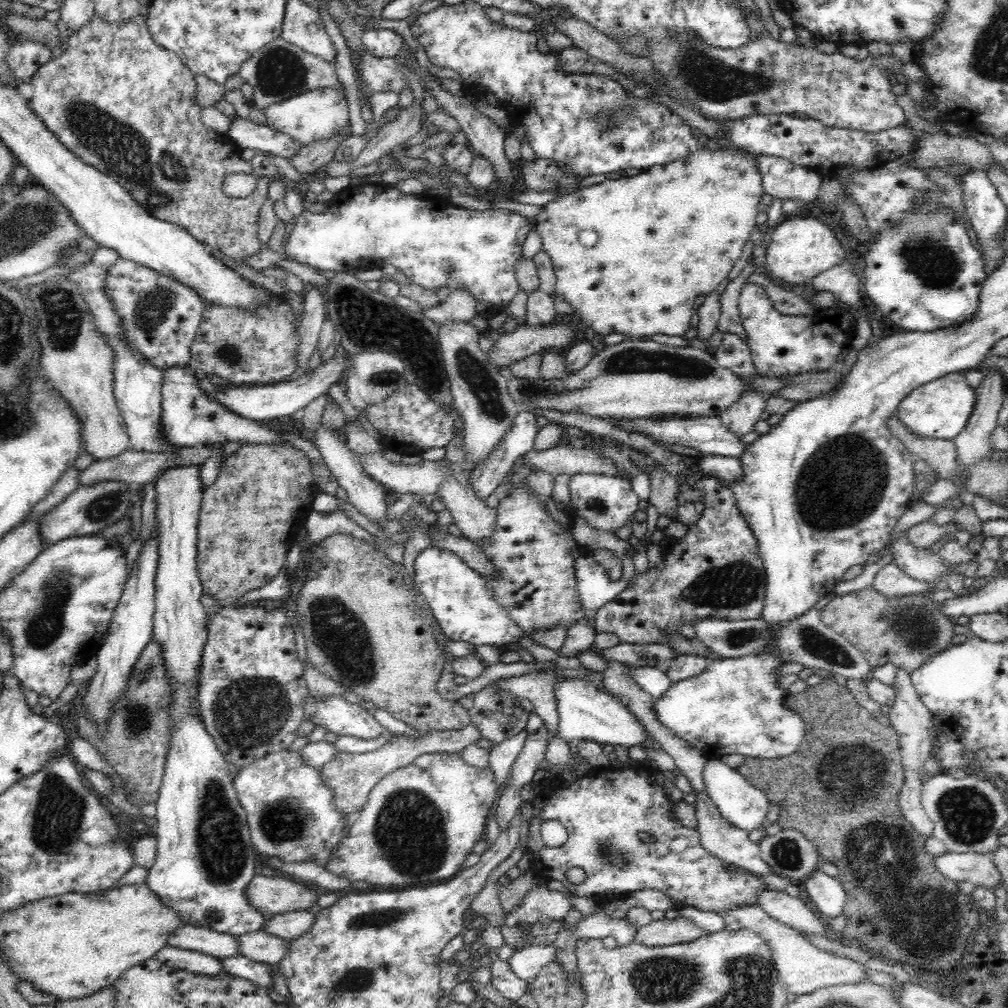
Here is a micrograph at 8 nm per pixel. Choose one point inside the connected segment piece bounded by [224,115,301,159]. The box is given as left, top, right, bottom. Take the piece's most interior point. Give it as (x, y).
(243, 133)

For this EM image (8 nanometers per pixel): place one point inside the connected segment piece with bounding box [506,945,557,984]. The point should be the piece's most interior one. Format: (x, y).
(526, 964)

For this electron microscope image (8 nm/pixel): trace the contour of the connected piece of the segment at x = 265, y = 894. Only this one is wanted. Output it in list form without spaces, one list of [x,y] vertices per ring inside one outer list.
[[[254,876],[244,890],[245,898],[256,912],[270,917],[291,911],[306,911],[317,900],[316,889],[284,878]]]

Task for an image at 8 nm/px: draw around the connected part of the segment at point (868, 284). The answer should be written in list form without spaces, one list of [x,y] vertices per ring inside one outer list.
[[[943,201],[944,205],[940,205],[937,209],[934,209],[929,215],[926,215],[926,210],[930,210],[928,205],[921,204],[919,208],[919,212],[921,213],[908,213],[895,227],[884,231],[877,239],[874,238],[873,243],[869,246],[869,250],[864,255],[866,261],[866,268],[863,271],[862,279],[864,281],[864,290],[866,291],[866,296],[880,308],[880,312],[884,312],[888,318],[890,318],[890,322],[892,324],[896,324],[896,326],[900,326],[902,330],[906,330],[908,332],[934,332],[934,330],[944,329],[944,326],[936,326],[934,324],[934,316],[922,306],[922,304],[918,304],[918,298],[928,290],[928,288],[946,288],[946,290],[962,290],[964,292],[964,296],[970,300],[970,306],[974,306],[974,312],[977,311],[979,305],[979,294],[981,288],[983,287],[984,281],[988,274],[985,273],[985,261],[980,256],[980,253],[974,249],[974,246],[970,243],[968,239],[968,235],[966,235],[966,228],[964,228],[964,222],[960,216],[954,215],[954,212],[948,206],[947,201]]]

